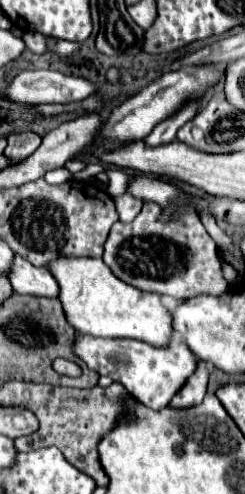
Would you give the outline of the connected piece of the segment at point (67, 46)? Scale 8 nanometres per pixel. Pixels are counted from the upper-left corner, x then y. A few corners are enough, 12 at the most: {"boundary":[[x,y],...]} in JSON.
{"boundary":[[48,39],[48,49],[58,55],[72,55],[78,43]]}

